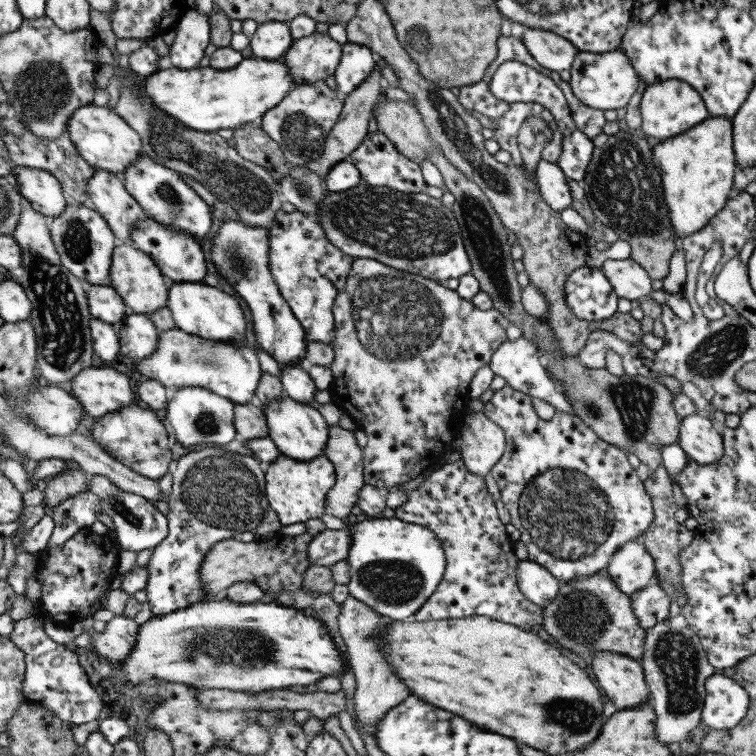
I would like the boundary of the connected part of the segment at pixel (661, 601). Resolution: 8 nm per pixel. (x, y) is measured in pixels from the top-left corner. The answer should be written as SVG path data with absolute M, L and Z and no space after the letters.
M653 579L645 589L639 590L633 595L629 595L631 609L635 617L639 619L639 625L648 629L659 621L665 620L669 613L669 600L667 594L658 586Z

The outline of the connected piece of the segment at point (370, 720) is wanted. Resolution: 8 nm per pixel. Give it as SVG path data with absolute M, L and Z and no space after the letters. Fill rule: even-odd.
M347 597L339 606L337 631L345 643L349 667L356 682L352 702L357 722L359 722L357 730L359 732L363 730L369 736L373 736L375 726L385 716L385 712L409 696L403 682L399 678L395 678L395 674L389 672L389 666L383 662L381 654L375 648L375 640L371 640L373 636L383 636L387 623L391 623L391 621L393 620L373 612L369 606L352 597ZM367 636L371 636L371 638L367 638Z

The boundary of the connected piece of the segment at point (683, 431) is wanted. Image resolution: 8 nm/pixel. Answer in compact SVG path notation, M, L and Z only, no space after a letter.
M698 412L680 419L676 442L683 449L686 459L700 465L711 464L723 454L719 429Z

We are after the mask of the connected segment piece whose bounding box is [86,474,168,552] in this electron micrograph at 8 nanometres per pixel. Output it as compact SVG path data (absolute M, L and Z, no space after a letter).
M91 474L86 480L86 488L99 497L101 512L107 515L113 522L115 528L116 543L115 547L123 550L138 552L141 550L152 550L160 544L168 534L167 519L160 514L157 508L151 504L150 500L144 499L131 492L123 492L115 488L105 476Z

